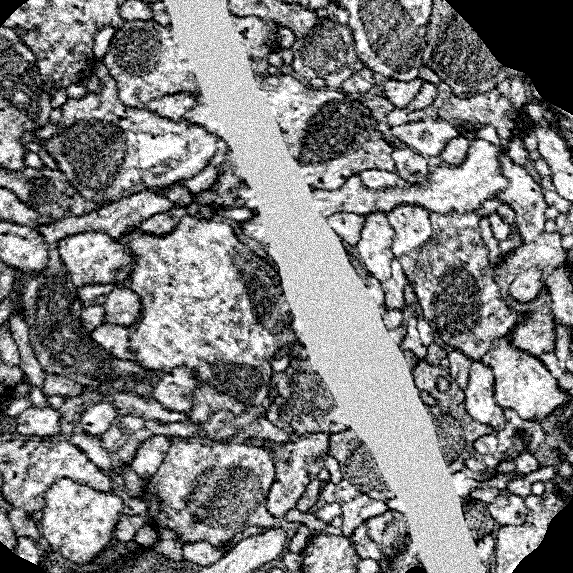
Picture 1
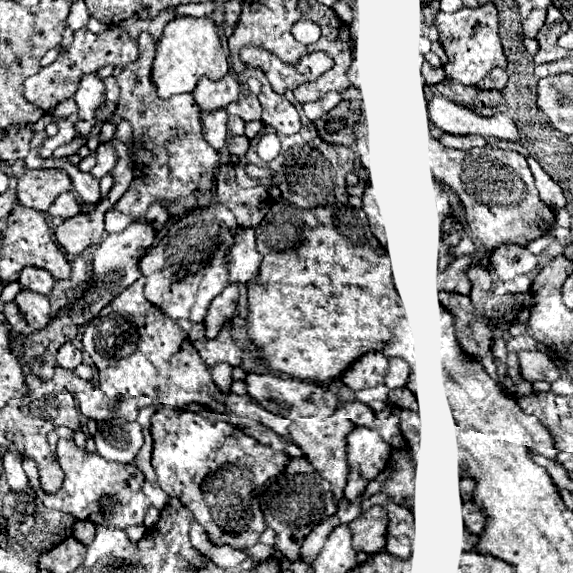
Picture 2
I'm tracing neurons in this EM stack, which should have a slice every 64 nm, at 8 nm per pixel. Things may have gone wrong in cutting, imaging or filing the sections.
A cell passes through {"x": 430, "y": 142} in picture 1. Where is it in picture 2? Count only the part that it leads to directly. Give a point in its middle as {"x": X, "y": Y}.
{"x": 75, "y": 235}

